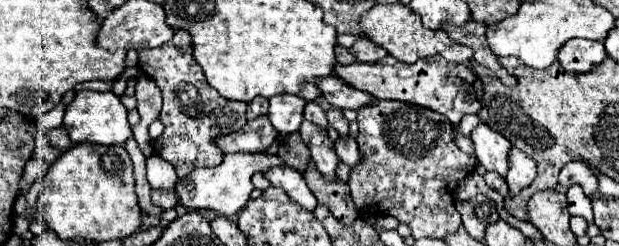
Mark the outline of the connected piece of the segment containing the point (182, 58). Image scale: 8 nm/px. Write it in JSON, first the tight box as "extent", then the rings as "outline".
{"extent":[138,30,248,180],"outline":[[[176,30],[174,38],[168,44],[158,46],[158,48],[142,48],[142,50],[138,50],[138,54],[140,54],[142,72],[156,80],[156,84],[160,86],[162,96],[164,96],[160,120],[164,122],[166,130],[162,136],[158,136],[154,140],[154,152],[158,152],[166,162],[170,162],[176,168],[176,174],[180,180],[182,180],[182,176],[188,176],[192,172],[192,168],[218,166],[224,158],[224,152],[218,148],[216,138],[230,134],[234,130],[240,130],[246,124],[246,106],[248,104],[242,104],[236,100],[222,100],[222,96],[218,96],[218,92],[214,92],[214,88],[210,88],[210,84],[206,84],[206,78],[202,76],[202,68],[198,68],[198,62],[192,58],[188,32]]]}

